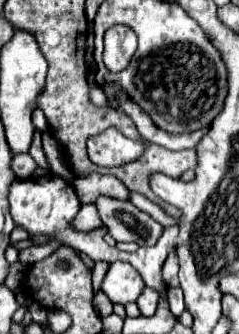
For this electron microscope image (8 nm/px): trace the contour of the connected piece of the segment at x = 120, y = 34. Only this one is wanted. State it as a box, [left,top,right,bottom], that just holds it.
[104,25,136,73]

